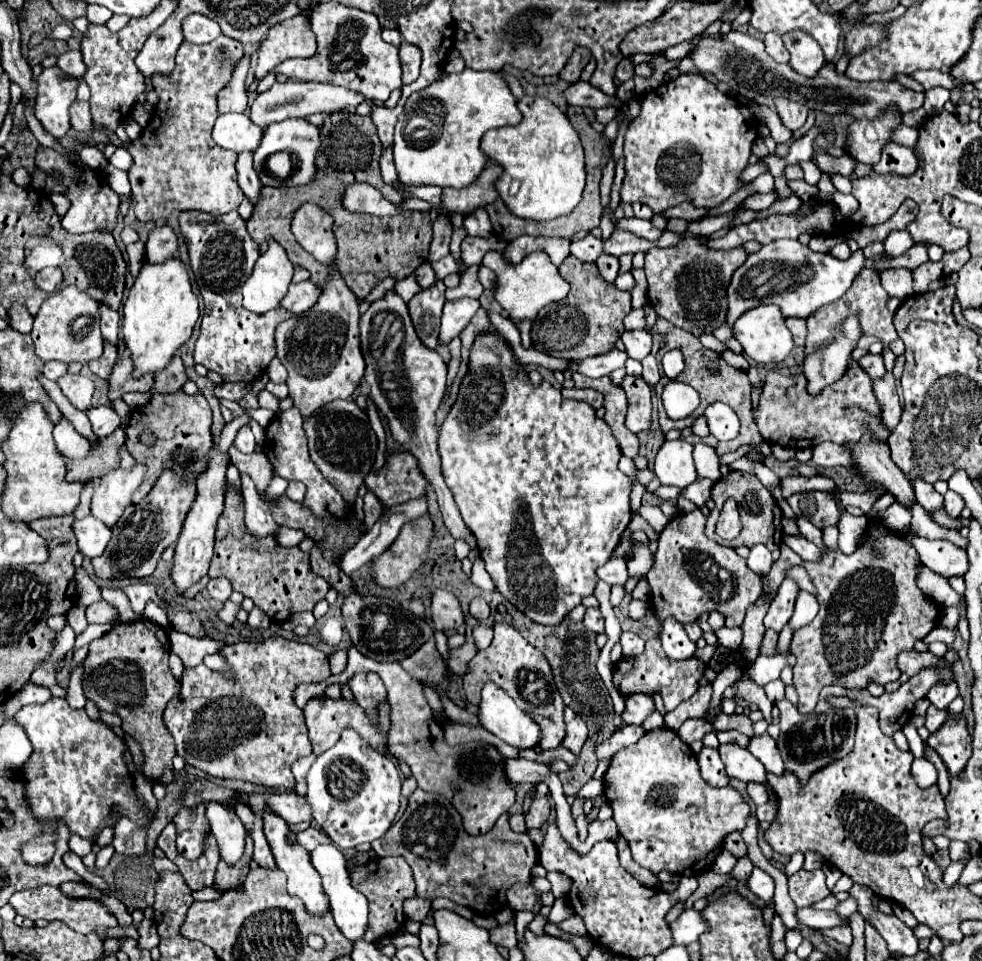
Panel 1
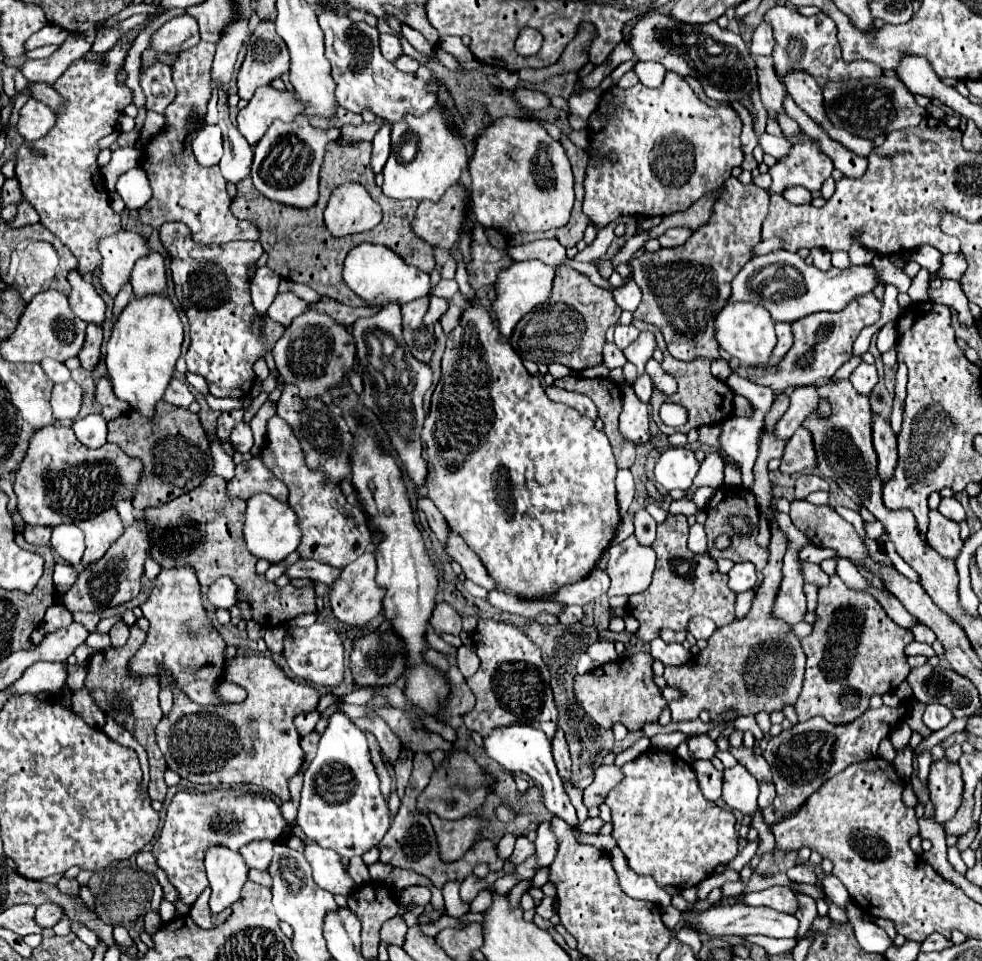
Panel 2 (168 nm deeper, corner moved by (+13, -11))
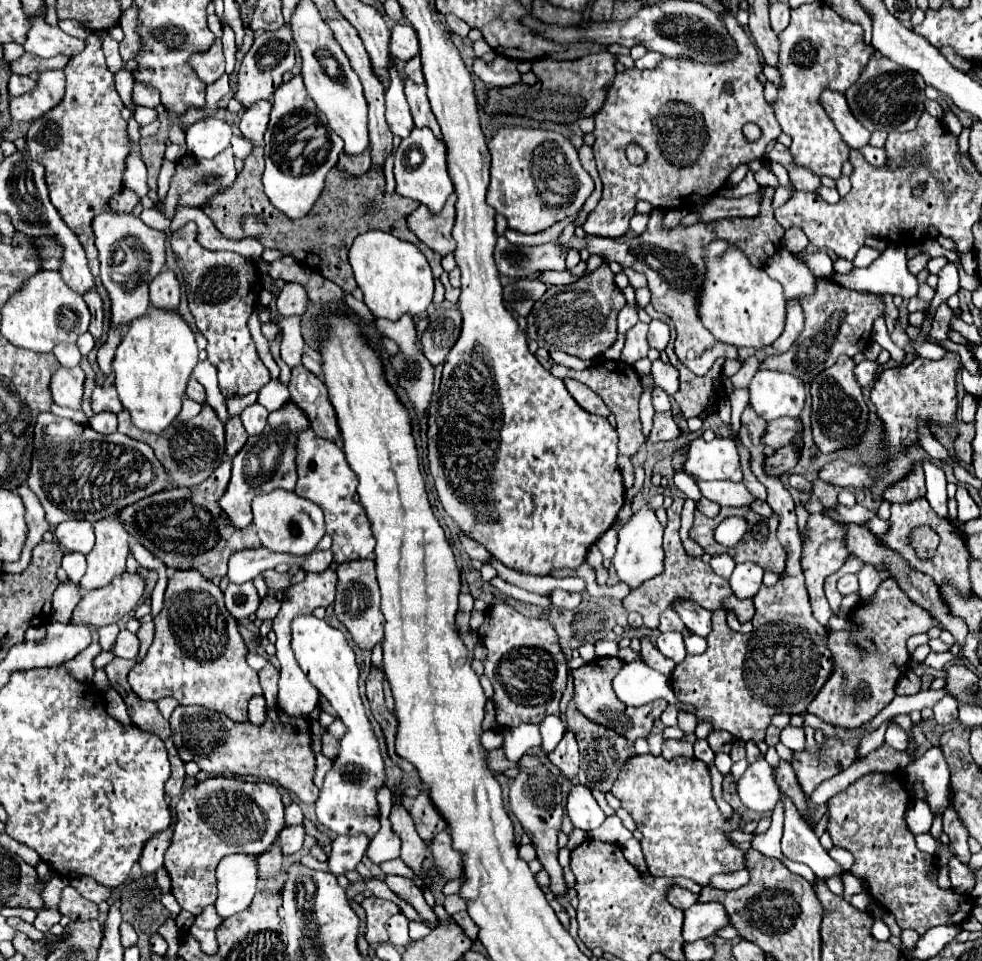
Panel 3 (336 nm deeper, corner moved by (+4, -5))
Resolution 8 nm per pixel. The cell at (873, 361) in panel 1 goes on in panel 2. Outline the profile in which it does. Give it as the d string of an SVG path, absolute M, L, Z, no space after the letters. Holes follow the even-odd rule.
M861 362L861 364L853 370L849 382L853 384L853 388L859 390L859 394L869 396L869 394L873 392L875 384L877 384L877 370L875 370L875 366Z

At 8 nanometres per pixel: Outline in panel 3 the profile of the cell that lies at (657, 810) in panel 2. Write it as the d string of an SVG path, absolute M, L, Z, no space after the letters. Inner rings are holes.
M634 756L630 758L622 770L618 780L614 782L612 794L622 802L622 808L636 820L638 830L644 834L642 838L642 852L646 856L646 864L652 876L666 876L666 878L690 878L702 888L710 884L710 878L716 874L730 874L744 868L744 852L736 848L724 832L736 830L740 816L734 812L732 820L726 820L716 806L712 796L712 778L708 766L696 758L674 758L664 760L662 756Z

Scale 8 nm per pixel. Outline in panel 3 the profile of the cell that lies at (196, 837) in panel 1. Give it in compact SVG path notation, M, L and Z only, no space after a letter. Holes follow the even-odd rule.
M210 776L204 782L188 788L176 804L178 824L170 848L164 854L164 868L172 882L172 894L178 904L190 914L198 916L206 906L216 902L216 866L224 856L230 854L262 854L276 840L284 828L284 804L280 792L268 782L244 782L238 778Z

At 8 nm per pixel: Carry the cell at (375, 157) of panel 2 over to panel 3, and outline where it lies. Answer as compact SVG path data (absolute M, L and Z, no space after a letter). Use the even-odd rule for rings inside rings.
M396 60L394 66L390 66L390 88L386 92L386 120L392 130L392 134L404 138L412 132L414 120L410 114L410 106L404 96L404 82L400 78L400 68L402 64Z

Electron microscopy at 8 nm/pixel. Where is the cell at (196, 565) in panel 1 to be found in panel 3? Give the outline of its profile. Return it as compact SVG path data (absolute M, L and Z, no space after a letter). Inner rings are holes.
M176 570L174 576L168 580L164 608L154 620L154 624L156 624L156 634L154 634L152 646L146 658L138 662L132 668L132 674L128 676L132 690L142 700L156 702L160 698L172 696L180 704L204 706L206 710L226 714L234 722L244 722L250 698L262 696L262 688L258 682L258 672L246 664L248 648L238 632L236 618L224 606L222 590L216 584L208 582L202 574L196 574L194 570Z

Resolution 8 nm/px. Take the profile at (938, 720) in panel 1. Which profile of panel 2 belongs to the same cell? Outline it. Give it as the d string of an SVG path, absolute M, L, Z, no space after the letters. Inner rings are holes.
M923 750L923 752L919 752L919 756L917 756L917 762L919 762L919 778L921 778L921 780L927 780L929 766L931 766L931 762L933 762L933 758L931 758L931 752L929 752L929 750Z

